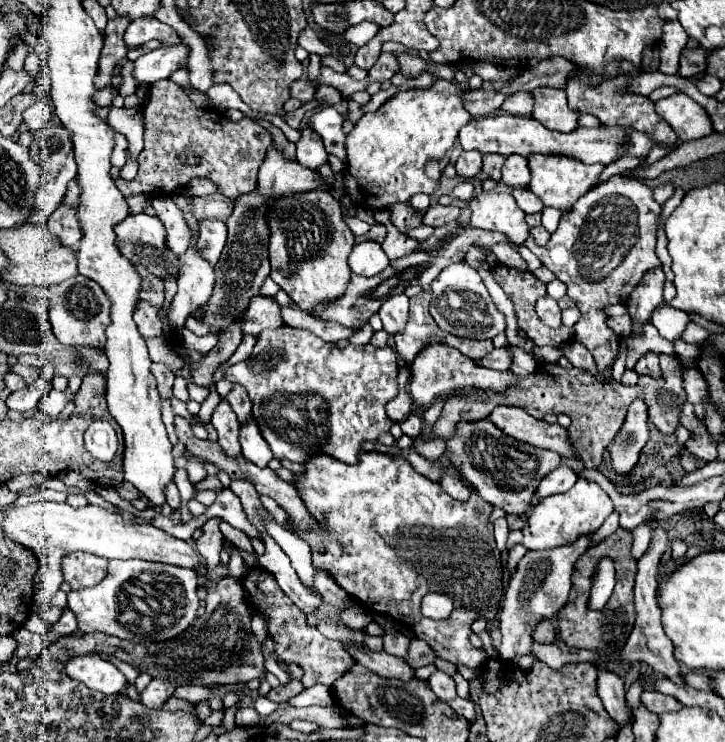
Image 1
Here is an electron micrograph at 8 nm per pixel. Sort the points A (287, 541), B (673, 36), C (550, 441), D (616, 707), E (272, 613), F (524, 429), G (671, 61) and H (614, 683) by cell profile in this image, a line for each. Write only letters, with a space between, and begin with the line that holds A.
A
B G
C F
D H
E

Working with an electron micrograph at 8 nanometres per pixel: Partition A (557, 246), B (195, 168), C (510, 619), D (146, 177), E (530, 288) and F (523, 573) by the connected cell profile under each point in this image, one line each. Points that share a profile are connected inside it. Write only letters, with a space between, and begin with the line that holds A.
A
B D
C F
E

